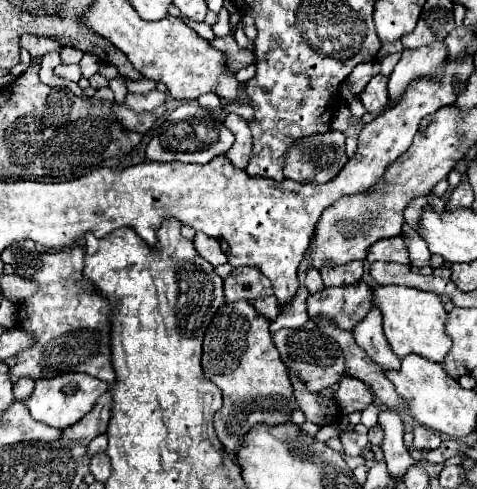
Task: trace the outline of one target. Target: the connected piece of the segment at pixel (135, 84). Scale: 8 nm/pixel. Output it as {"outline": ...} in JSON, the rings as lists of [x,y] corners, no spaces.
{"outline":[[[126,77],[124,78],[126,80],[127,88],[129,92],[146,94],[152,90],[155,90],[157,86],[157,82],[146,78],[142,78],[138,81],[128,80],[128,78]]]}

